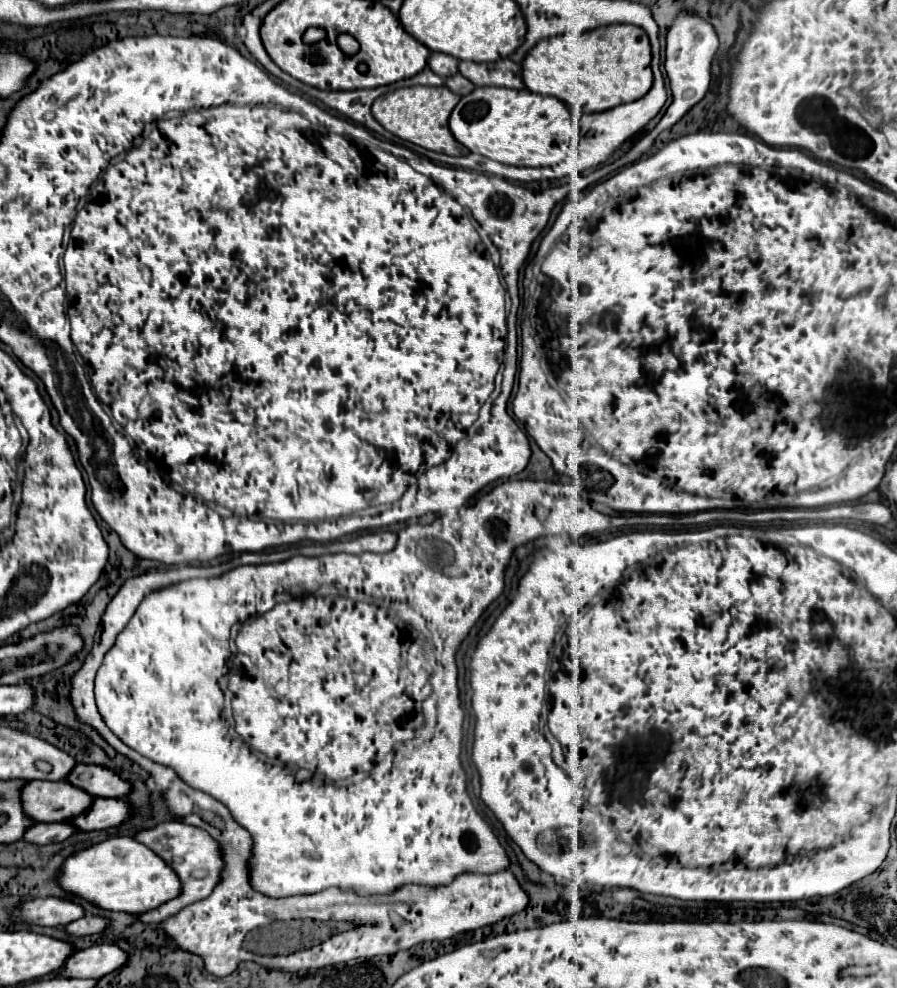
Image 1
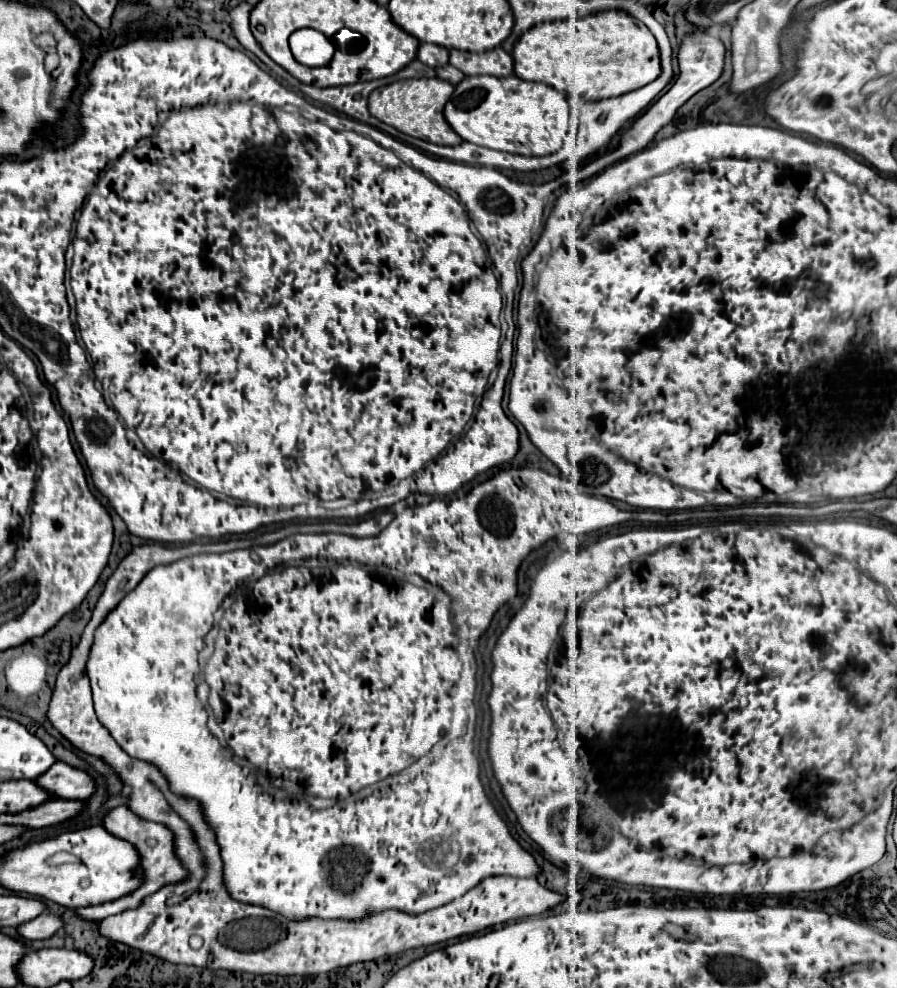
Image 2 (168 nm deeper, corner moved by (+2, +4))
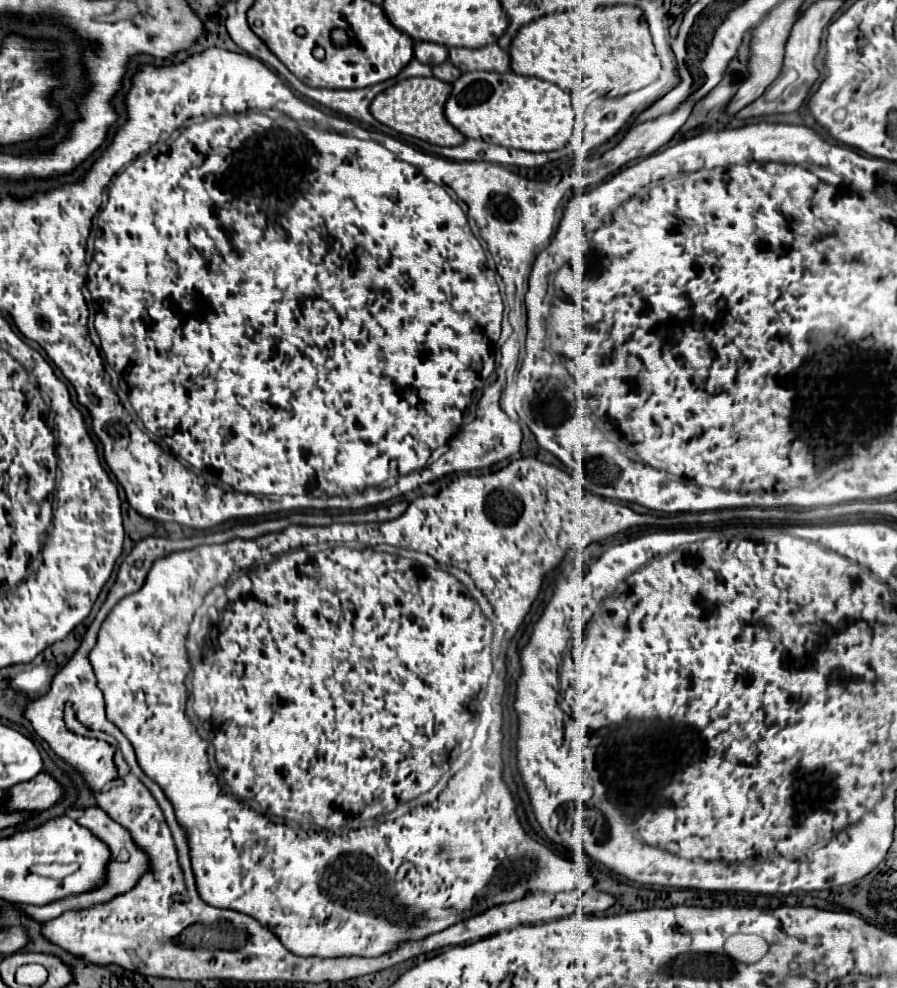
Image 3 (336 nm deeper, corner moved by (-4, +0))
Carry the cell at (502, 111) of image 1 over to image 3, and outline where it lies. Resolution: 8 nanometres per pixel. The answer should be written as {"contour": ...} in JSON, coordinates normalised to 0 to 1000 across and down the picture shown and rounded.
{"contour":[[[523,72],[507,84],[496,104],[498,122],[523,141],[583,151],[583,153],[619,153],[625,151],[639,133],[637,96],[616,84],[599,78],[581,78],[572,72]]]}

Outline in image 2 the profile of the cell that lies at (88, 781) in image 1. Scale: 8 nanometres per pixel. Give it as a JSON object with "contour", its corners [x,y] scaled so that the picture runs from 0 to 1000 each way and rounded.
{"contour":[[[64,770],[52,782],[48,782],[41,793],[57,801],[59,807],[68,807],[68,809],[99,809],[106,799],[108,793],[106,788],[86,776],[79,776],[70,770]]]}

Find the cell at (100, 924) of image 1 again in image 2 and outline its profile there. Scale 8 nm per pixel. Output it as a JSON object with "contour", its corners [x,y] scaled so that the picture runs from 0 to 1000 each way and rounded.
{"contour":[[[52,924],[52,926],[43,926],[43,930],[37,930],[35,934],[28,934],[21,938],[21,946],[28,952],[37,952],[37,950],[55,950],[59,948],[66,940],[72,938],[72,932],[66,930],[66,926]]]}

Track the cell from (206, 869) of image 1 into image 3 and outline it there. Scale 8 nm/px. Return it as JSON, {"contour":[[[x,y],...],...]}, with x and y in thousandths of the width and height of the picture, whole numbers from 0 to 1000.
{"contour":[[[104,843],[108,849],[113,849],[122,861],[124,861],[124,869],[122,869],[122,876],[119,876],[119,884],[117,884],[117,896],[115,898],[108,898],[108,900],[101,900],[97,904],[88,904],[88,906],[77,906],[72,910],[66,910],[66,912],[59,912],[59,914],[52,914],[48,918],[41,918],[41,916],[17,916],[21,922],[26,922],[30,928],[35,930],[41,930],[41,932],[55,932],[55,930],[61,930],[64,926],[68,926],[70,922],[77,922],[77,920],[95,920],[95,918],[101,918],[106,914],[115,914],[115,912],[122,912],[126,910],[128,906],[133,904],[139,904],[144,902],[144,898],[148,898],[148,894],[153,894],[153,886],[162,884],[166,880],[166,869],[162,869],[162,863],[159,861],[153,861],[153,857],[148,857],[148,851],[144,849],[142,843]]]}

